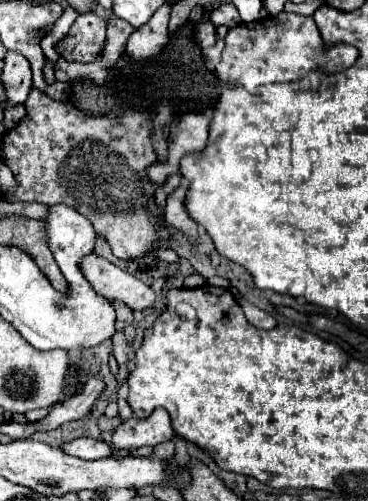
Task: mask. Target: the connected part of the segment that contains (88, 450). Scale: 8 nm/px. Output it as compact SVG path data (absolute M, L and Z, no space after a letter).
M79 437L79 439L73 439L69 443L61 443L59 447L63 453L69 453L73 457L79 457L79 459L99 459L99 457L109 457L111 455L111 447L105 445L103 441L97 441L97 439L91 439L91 437Z

